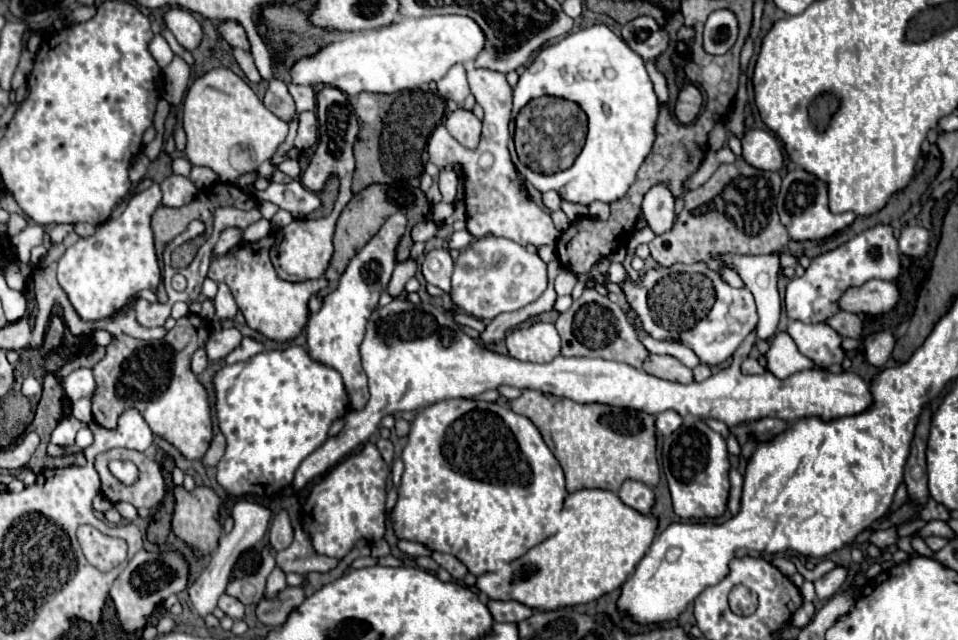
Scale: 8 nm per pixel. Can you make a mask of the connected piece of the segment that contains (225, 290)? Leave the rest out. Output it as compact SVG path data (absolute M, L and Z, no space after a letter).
M219 283L219 291L213 297L213 303L215 303L215 317L213 317L215 323L229 321L229 319L233 319L237 315L235 299L233 299L233 295L231 295L231 291L229 291L229 287L225 283Z

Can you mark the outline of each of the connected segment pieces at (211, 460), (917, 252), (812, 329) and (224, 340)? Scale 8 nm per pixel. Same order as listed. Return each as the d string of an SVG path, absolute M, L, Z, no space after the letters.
M222 433L214 435L209 450L206 452L202 462L205 467L215 467L223 457L226 449L226 440Z
M909 225L901 231L899 237L899 249L903 255L921 259L929 249L930 235L929 231L921 225Z
M791 321L787 333L795 341L797 349L819 367L843 363L845 359L841 337L831 327L827 327L827 323L805 325L801 321Z
M221 329L219 333L213 333L209 341L205 343L205 351L209 355L209 361L221 361L225 359L235 347L239 347L243 335L237 329Z

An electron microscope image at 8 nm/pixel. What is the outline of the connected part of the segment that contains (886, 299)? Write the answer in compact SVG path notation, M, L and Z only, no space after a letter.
M869 279L859 287L849 287L837 301L841 311L863 313L863 315L879 315L897 305L899 289L891 281Z

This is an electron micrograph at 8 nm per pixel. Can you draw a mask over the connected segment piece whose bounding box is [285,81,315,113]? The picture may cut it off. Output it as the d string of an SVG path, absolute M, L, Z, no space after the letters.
M285 81L285 83L289 87L289 93L295 99L297 113L301 113L301 111L313 111L315 109L315 91L311 87L299 87L299 85L293 85L289 81Z

